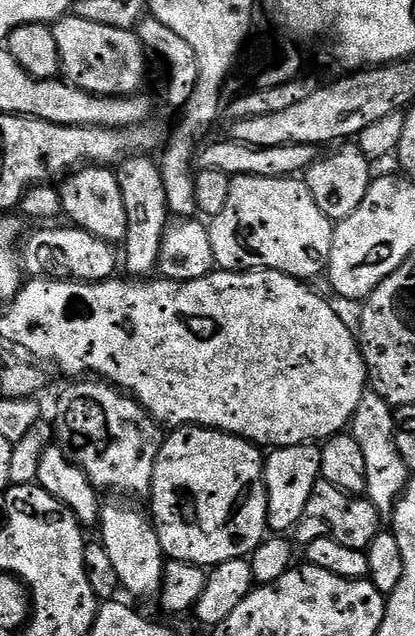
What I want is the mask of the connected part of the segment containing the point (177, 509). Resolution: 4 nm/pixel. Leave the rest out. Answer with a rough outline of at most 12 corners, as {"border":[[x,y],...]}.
{"border":[[202,425],[163,438],[165,558],[247,558],[269,532],[265,454]]}

